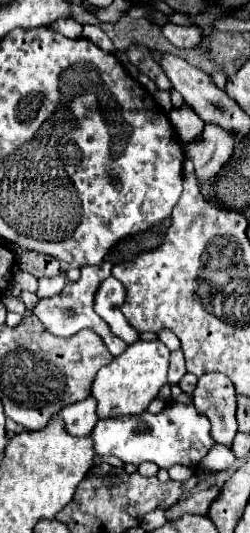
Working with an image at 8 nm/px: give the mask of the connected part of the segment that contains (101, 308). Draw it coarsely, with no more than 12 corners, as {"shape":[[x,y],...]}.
{"shape":[[108,277],[96,291],[94,311],[110,331],[132,345],[140,333],[120,311],[124,285]]}

